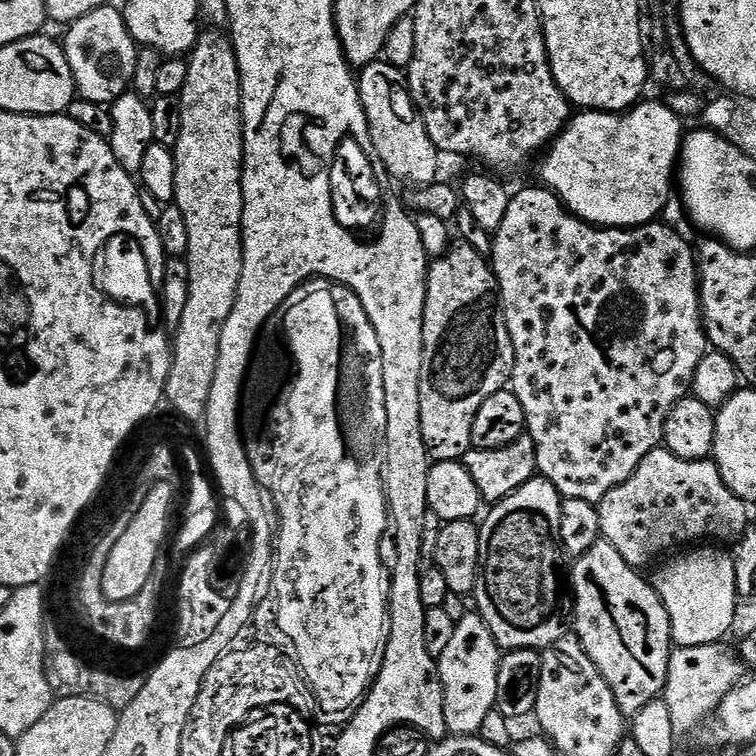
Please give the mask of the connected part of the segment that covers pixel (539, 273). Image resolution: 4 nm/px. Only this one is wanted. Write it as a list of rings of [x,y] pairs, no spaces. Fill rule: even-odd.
[[[535,186],[536,188],[524,188],[520,193],[512,196],[510,206],[506,210],[506,218],[502,218],[502,226],[498,226],[498,230],[491,237],[492,253],[490,255],[490,263],[492,272],[496,276],[496,286],[500,297],[500,310],[504,314],[504,325],[510,334],[510,342],[514,346],[514,366],[512,367],[512,379],[510,381],[510,391],[516,395],[518,402],[522,402],[522,410],[524,411],[524,426],[526,434],[534,442],[534,450],[536,451],[536,471],[543,479],[550,481],[561,494],[564,500],[568,499],[584,499],[586,502],[599,505],[600,499],[610,490],[614,490],[622,482],[626,482],[634,474],[634,470],[638,470],[638,466],[642,462],[642,458],[646,458],[646,454],[650,454],[654,449],[661,447],[664,442],[664,427],[666,426],[666,418],[670,414],[670,410],[675,404],[684,399],[685,396],[692,392],[692,383],[694,382],[694,374],[698,370],[698,362],[704,357],[704,353],[709,351],[710,345],[707,336],[704,335],[704,321],[700,314],[700,273],[698,271],[698,256],[678,233],[672,228],[667,228],[661,222],[653,222],[651,224],[642,224],[639,228],[598,228],[595,224],[588,224],[585,220],[580,220],[573,212],[568,211],[553,192],[548,191],[543,186]]]

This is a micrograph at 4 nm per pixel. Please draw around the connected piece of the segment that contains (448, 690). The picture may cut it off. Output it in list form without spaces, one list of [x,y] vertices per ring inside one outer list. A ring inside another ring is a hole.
[[[468,610],[461,621],[454,626],[454,635],[450,637],[450,643],[446,650],[438,657],[438,671],[440,673],[440,685],[444,691],[444,727],[454,736],[475,736],[481,730],[480,727],[488,720],[488,715],[493,715],[496,699],[498,698],[498,666],[502,649],[496,643],[492,633],[491,623],[481,613]]]

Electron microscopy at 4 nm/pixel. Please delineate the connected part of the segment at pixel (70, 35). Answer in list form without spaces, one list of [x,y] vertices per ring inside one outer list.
[[[105,6],[78,18],[67,29],[62,39],[66,62],[70,62],[76,91],[92,103],[111,105],[129,91],[128,83],[136,76],[138,45],[130,34],[119,7]]]

